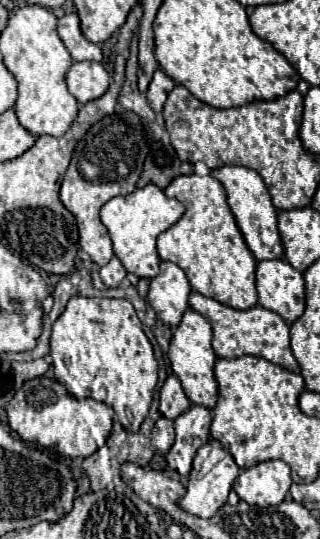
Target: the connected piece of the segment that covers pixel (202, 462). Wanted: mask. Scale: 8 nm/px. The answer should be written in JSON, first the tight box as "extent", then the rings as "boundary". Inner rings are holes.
{"extent":[177,439,241,519],"boundary":[[[211,439],[209,443],[205,443],[205,445],[197,451],[197,455],[195,455],[195,459],[193,459],[193,469],[191,469],[191,473],[189,473],[187,493],[177,499],[177,505],[179,505],[183,511],[191,513],[191,515],[197,515],[197,517],[203,517],[203,519],[213,517],[213,515],[227,503],[227,495],[229,495],[229,491],[231,491],[231,487],[233,487],[233,481],[235,481],[239,475],[241,475],[241,467],[235,463],[235,459],[231,457],[231,453],[225,451],[219,441]],[[213,449],[217,449],[217,451],[221,453],[221,455],[219,455],[219,461],[213,461],[213,459],[211,459]]]}

